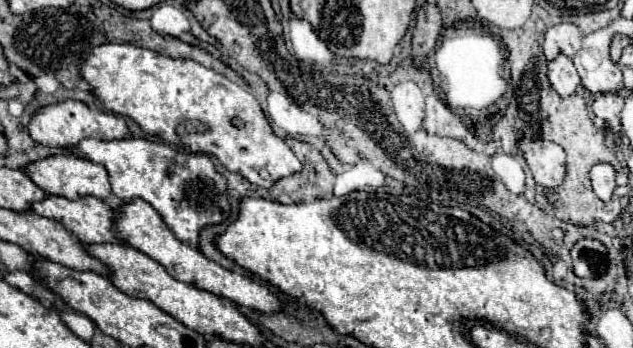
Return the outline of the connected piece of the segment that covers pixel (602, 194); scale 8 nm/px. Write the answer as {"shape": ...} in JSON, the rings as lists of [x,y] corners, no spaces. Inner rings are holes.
{"shape":[[[595,164],[591,168],[591,184],[593,184],[593,192],[597,194],[597,198],[603,202],[609,202],[613,196],[613,190],[617,188],[613,166]]]}

